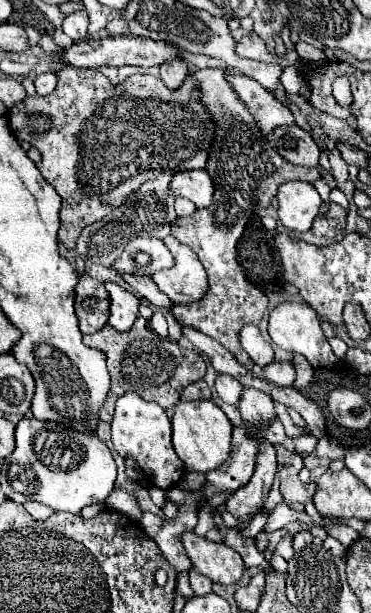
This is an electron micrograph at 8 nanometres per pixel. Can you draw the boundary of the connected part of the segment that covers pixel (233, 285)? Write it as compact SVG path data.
M204 68L196 70L194 76L202 88L202 104L208 110L214 110L214 120L218 122L218 138L214 138L210 162L206 164L208 174L214 178L216 192L208 208L198 208L192 216L178 218L172 226L172 234L198 254L202 266L208 272L210 288L202 300L177 304L173 306L172 313L179 324L194 326L196 330L216 338L238 358L242 366L252 368L254 362L242 350L238 332L246 324L260 324L268 306L268 298L244 276L244 268L252 268L248 262L244 262L242 254L244 228L250 216L260 216L260 212L270 206L280 184L288 180L316 182L322 178L322 170L290 164L266 142L248 108L226 82L224 70Z

